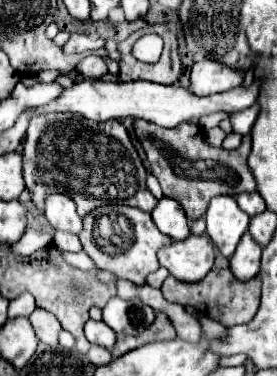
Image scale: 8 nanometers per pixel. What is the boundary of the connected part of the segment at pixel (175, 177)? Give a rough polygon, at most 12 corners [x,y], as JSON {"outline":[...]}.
{"outline":[[201,126],[133,130],[163,194],[201,218],[213,196],[253,192],[251,136],[233,152]]}

